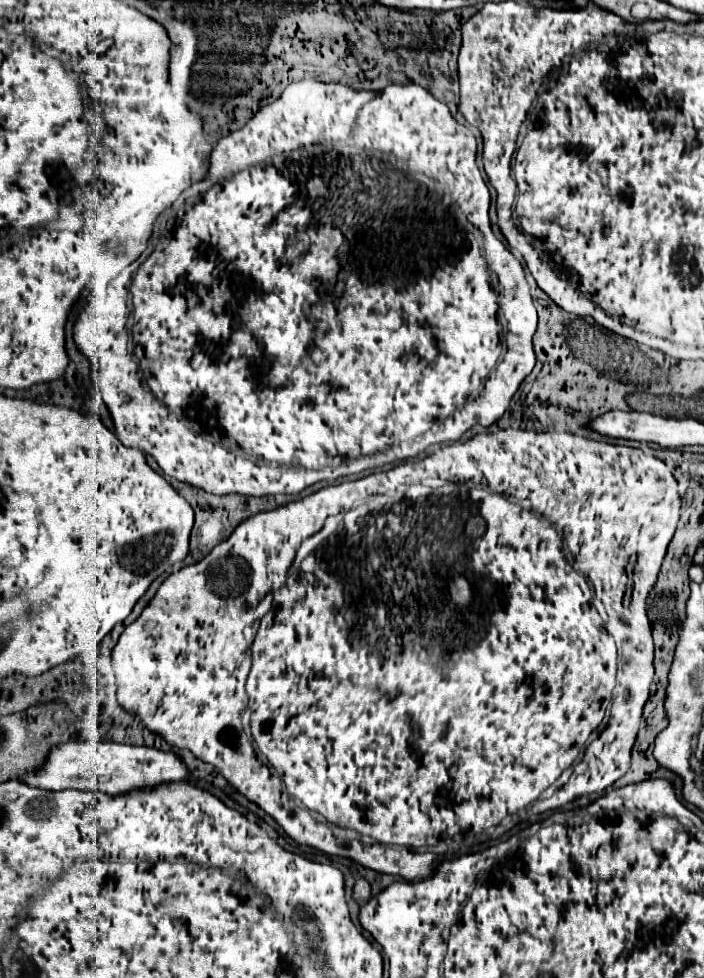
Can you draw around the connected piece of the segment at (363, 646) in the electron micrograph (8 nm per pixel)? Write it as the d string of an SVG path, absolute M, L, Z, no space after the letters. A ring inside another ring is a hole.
M508 428L508 430L478 434L478 436L466 440L466 442L462 442L462 444L452 444L452 446L448 446L448 448L434 450L430 456L426 456L426 458L422 458L422 460L408 460L388 471L374 472L374 474L370 474L370 476L354 481L344 481L338 484L338 486L328 486L328 488L318 490L318 492L314 492L314 494L310 494L310 496L304 496L304 498L300 498L300 500L288 502L286 506L280 506L280 508L276 508L276 510L260 512L260 514L244 520L242 524L238 524L238 528L232 532L232 536L226 538L224 542L220 542L218 546L214 546L214 550L212 550L204 560L200 560L198 564L192 564L192 566L184 566L182 570L170 574L170 576L162 582L162 586L158 588L158 592L156 592L156 596L152 598L152 602L144 608L144 612L140 614L140 618L138 618L134 624L126 626L126 630L122 632L118 644L116 644L114 650L112 650L112 666L114 666L114 672L116 672L116 680L118 680L118 702L120 702L122 708L126 708L126 710L130 710L130 712L136 712L136 714L142 718L142 722L144 722L152 732L160 734L166 742L170 742L170 744L174 744L174 746L178 746L178 748L182 748L182 750L188 748L188 750L192 750L196 756L200 756L204 762L210 762L212 766L216 766L216 770L222 772L224 778L226 778L238 792L242 792L248 800L256 802L262 810L266 810L266 812L284 828L284 832L286 832L292 840L296 840L298 844L312 846L312 848L316 848L316 850L320 850L320 852L326 852L326 854L332 854L332 856L334 856L334 854L336 854L336 856L346 856L346 858L356 860L358 864L362 864L362 866L366 866L366 868L372 868L372 870L376 870L376 872L382 872L382 874L398 874L398 876L402 876L404 880L410 880L410 882L412 882L412 880L422 880L422 878L430 876L432 865L437 859L437 856L430 851L418 852L418 850L412 850L412 848L436 846L440 840L454 840L454 836L458 838L458 836L466 836L466 834L480 834L480 832L484 832L486 828L500 824L500 820L502 820L504 816L516 814L518 810L522 810L522 808L526 808L528 804L532 804L532 802L540 796L540 792L546 790L546 788L562 774L562 770L566 770L568 766L572 766L572 762L574 762L576 756L578 756L580 746L586 742L586 738L590 736L590 732L596 730L598 724L600 724L600 720L604 718L604 712L606 712L606 708L608 708L608 704L610 704L610 698L612 698L612 716L610 716L610 720L608 720L608 726L600 732L600 736L598 736L596 740L590 742L590 752L584 752L584 758L574 766L574 774L570 776L570 784L566 784L568 788L564 786L564 788L556 790L556 800L558 800L558 804L564 805L568 804L570 800L582 796L582 794L602 792L602 790L606 790L608 786L612 786L622 774L626 774L626 770L628 770L628 766L630 766L630 750L632 750L632 746L634 746L634 738L636 738L636 732L638 732L638 728L640 728L642 706L644 706L644 702L648 700L650 676L654 676L654 666L652 666L654 644L652 644L652 636L650 636L650 620L648 620L648 616L646 616L646 598L648 598L648 592L652 590L652 586L654 586L654 582L656 582L656 576L658 576L660 564L662 564L662 560L664 560L668 542L670 542L672 536L674 536L674 530L676 530L676 524L678 524L678 518L680 518L680 510L682 510L682 500L680 500L678 484L676 484L672 472L666 468L666 464L664 464L662 460L658 460L658 458L654 458L654 456L650 456L650 454L644 454L644 452L638 450L638 448L628 448L628 446L620 446L620 444L608 444L608 442L596 442L596 440L586 440L586 438L572 436L572 434L564 434L564 432L562 432L562 434L546 434L546 432L530 432L530 430L514 430L514 428ZM548 522L558 524L558 526L562 528L562 532L564 532L563 552L562 538L558 536L558 532L554 530L554 526L548 524ZM480 540L482 540L482 552L484 552L484 548L486 548L488 560L492 560L492 562L480 562L482 566L476 562L476 548L480 548ZM309 542L315 546L315 555L319 566L300 566L300 568L296 570L296 574L294 574L294 572L288 572L290 566L292 566L292 562L294 562L294 558L296 558L298 548L300 548L303 543ZM236 574L254 574L254 576L250 576L250 578L254 580L254 584L250 584L250 588L246 588L246 590L240 586L238 598L236 598ZM276 588L280 588L280 592L276 592L276 608L272 608L272 592L274 592ZM246 706L248 710L252 710L251 732L254 740L256 740L256 746L266 754L268 766L282 776L288 792L284 790L282 780L280 780L278 776L274 776L274 774L268 770L268 766L262 766L262 764L260 764L260 760L256 758L256 750L254 750L250 738L248 738L248 736L244 734L244 730L242 730L242 714L244 714ZM292 796L294 796L298 802L302 802L308 810L316 810L316 812L320 812L322 816L326 816L326 818L328 818L332 824L336 824L338 828L352 828L352 830L356 830L356 832L360 832L360 834L370 836L374 842L372 842L372 844L364 844L364 842L360 842L360 840L340 842L332 828L328 828L326 824L314 820L314 818L310 816L310 812L308 812L306 808L298 806L298 802L296 802ZM388 844L398 844L398 846L404 846L404 848L402 848L402 850L392 850Z

